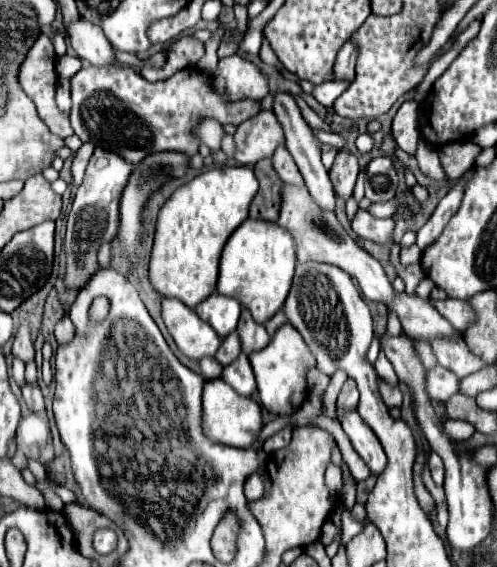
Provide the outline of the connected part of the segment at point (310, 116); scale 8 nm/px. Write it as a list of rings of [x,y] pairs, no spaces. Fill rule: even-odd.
[[[291,94],[295,100],[299,108],[301,109],[301,113],[303,118],[306,120],[307,124],[317,130],[323,130],[326,132],[332,133],[330,126],[322,120],[308,105],[307,103],[298,95]]]

